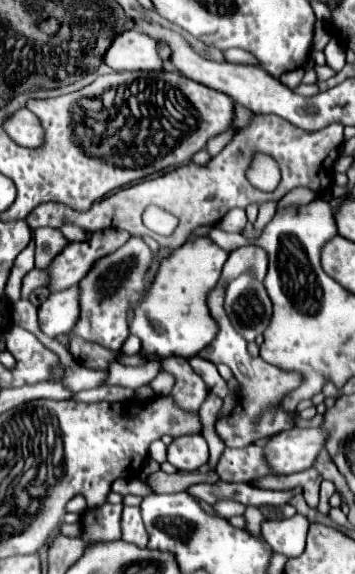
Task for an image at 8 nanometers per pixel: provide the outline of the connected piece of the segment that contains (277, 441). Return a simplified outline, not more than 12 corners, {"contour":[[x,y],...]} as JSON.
{"contour":[[291,428],[267,438],[273,474],[313,466],[321,428]]}

